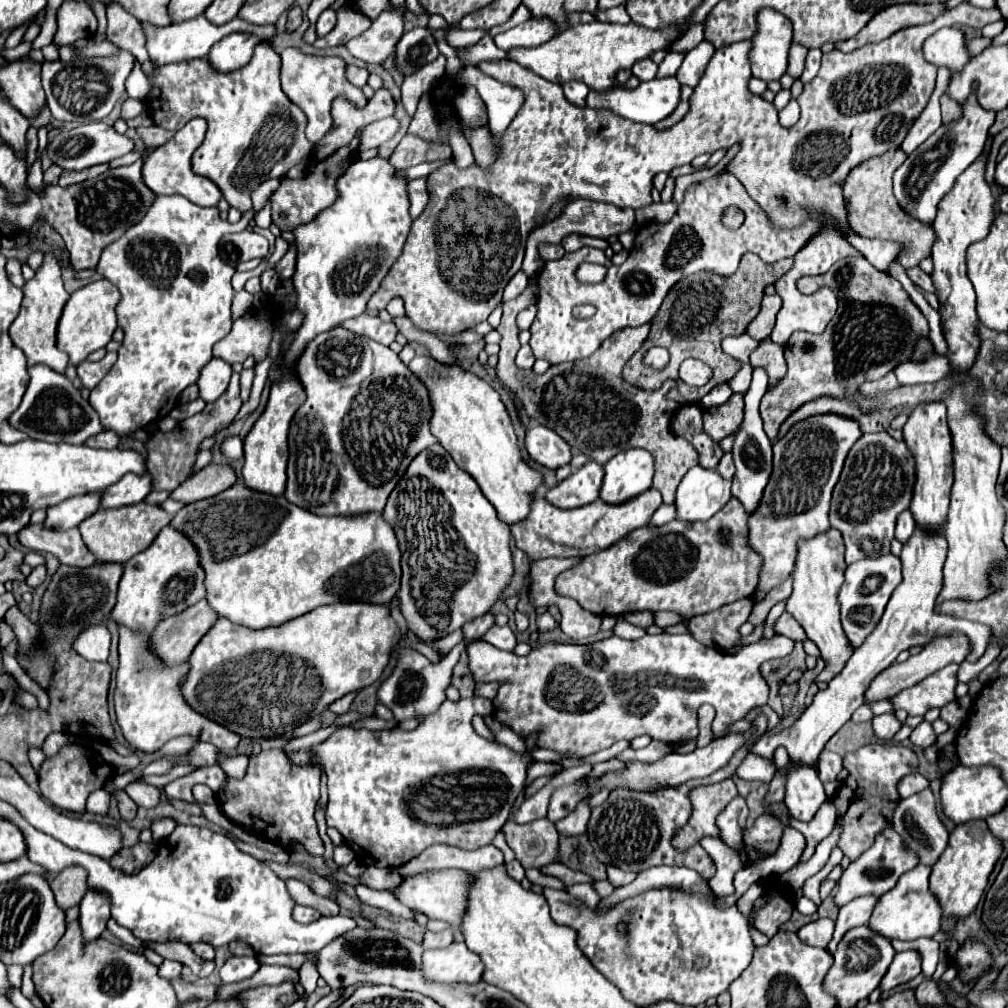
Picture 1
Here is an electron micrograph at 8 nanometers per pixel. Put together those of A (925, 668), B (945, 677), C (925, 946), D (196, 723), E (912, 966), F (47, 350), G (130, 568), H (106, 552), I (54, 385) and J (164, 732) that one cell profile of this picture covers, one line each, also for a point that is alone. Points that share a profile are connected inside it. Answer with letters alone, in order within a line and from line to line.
A
B
C
D J
E
F
G
H
I

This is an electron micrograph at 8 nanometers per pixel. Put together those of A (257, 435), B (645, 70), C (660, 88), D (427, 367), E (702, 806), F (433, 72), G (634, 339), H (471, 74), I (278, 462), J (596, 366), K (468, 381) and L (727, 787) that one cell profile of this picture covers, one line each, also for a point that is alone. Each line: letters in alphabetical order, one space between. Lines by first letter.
A I
B
C
D K
E L
F
G J
H

